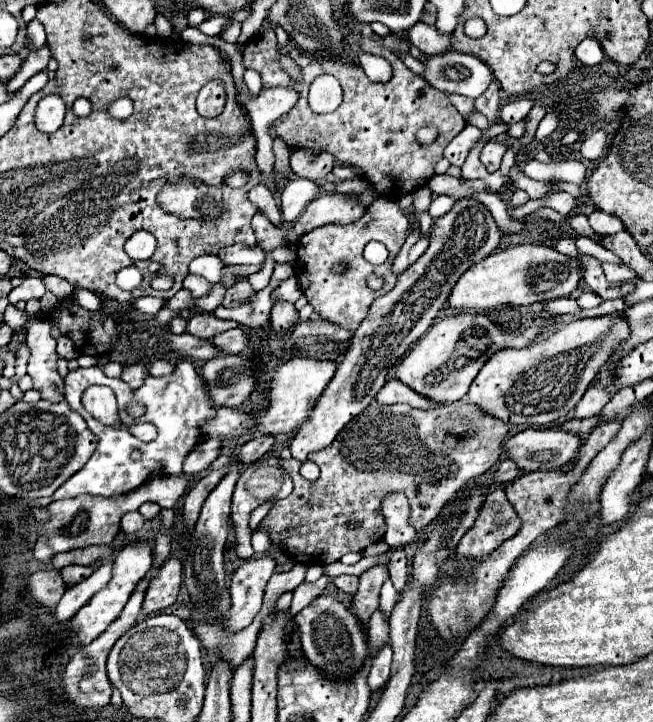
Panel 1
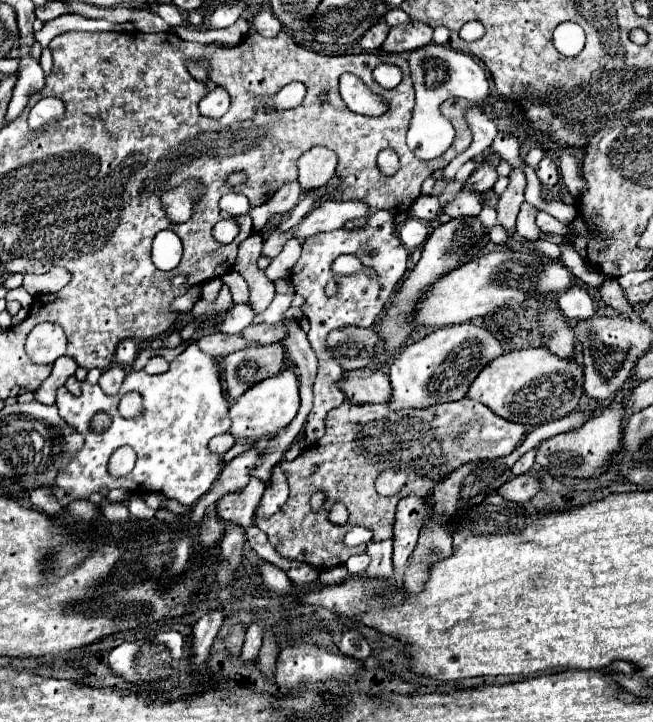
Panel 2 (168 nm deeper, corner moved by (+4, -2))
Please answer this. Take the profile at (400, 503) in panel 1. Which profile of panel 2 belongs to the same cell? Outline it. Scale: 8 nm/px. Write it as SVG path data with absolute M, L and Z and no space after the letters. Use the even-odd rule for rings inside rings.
M384 470L378 478L376 478L376 490L382 496L392 496L396 494L402 486L406 484L406 474L400 470Z

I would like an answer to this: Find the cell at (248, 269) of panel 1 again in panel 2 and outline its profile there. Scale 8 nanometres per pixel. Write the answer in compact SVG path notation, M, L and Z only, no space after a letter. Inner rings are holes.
M296 238L288 240L284 250L272 260L272 264L264 270L264 274L270 278L270 280L278 280L278 278L288 278L290 276L290 270L292 266L296 264L300 256L300 244Z

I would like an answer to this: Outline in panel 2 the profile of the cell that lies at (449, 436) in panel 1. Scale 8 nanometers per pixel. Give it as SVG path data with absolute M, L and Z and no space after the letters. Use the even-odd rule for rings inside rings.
M462 398L458 402L448 402L448 404L436 404L424 410L390 410L386 404L350 404L350 402L342 402L338 408L332 408L328 412L326 418L326 434L324 438L320 438L314 446L310 446L306 452L302 452L296 460L292 462L282 462L282 470L288 476L288 486L290 486L290 496L286 506L282 506L274 516L270 518L258 518L254 516L252 522L254 526L258 526L262 532L268 534L270 544L278 550L280 556L290 558L290 560L300 560L306 562L318 570L324 568L334 568L344 564L350 556L354 554L364 554L366 552L366 544L360 546L346 546L344 544L344 534L348 530L348 526L364 526L368 530L374 532L374 542L376 540L386 540L392 538L392 526L394 526L394 512L396 512L396 504L400 498L408 496L408 494L418 494L418 496L428 496L428 492L440 482L444 480L452 470L456 470L458 466L466 464L466 462L474 462L474 460L494 460L494 458L502 458L508 456L524 438L526 434L526 426L524 424L514 424L508 422L504 418L498 418L492 410L488 410L484 404L474 402L470 398ZM406 466L412 468L410 476L412 480L406 482L406 486L396 494L396 496L380 496L374 490L374 480L376 476L386 470L386 468L398 468L404 470ZM324 490L326 494L326 504L318 510L312 512L310 508L310 498L314 492ZM336 502L344 502L350 518L346 526L334 526L328 522L328 512L330 506Z

